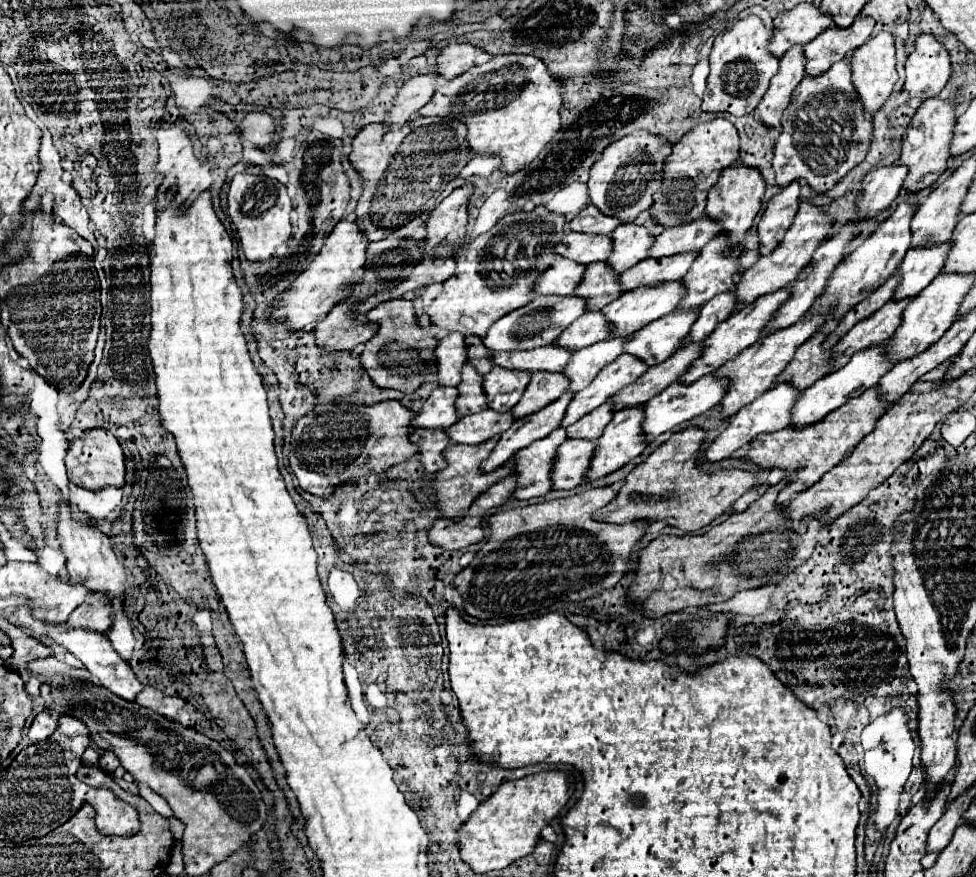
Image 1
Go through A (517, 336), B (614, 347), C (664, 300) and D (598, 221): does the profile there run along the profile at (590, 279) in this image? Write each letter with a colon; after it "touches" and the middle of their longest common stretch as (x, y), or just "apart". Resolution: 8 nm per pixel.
A: touches (583, 298)
B: apart
C: touches (611, 301)
D: apart

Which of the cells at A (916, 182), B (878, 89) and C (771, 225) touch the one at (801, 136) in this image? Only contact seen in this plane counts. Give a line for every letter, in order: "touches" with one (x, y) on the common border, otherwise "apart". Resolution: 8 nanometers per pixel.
A: apart
B: touches (854, 88)
C: touches (793, 180)

